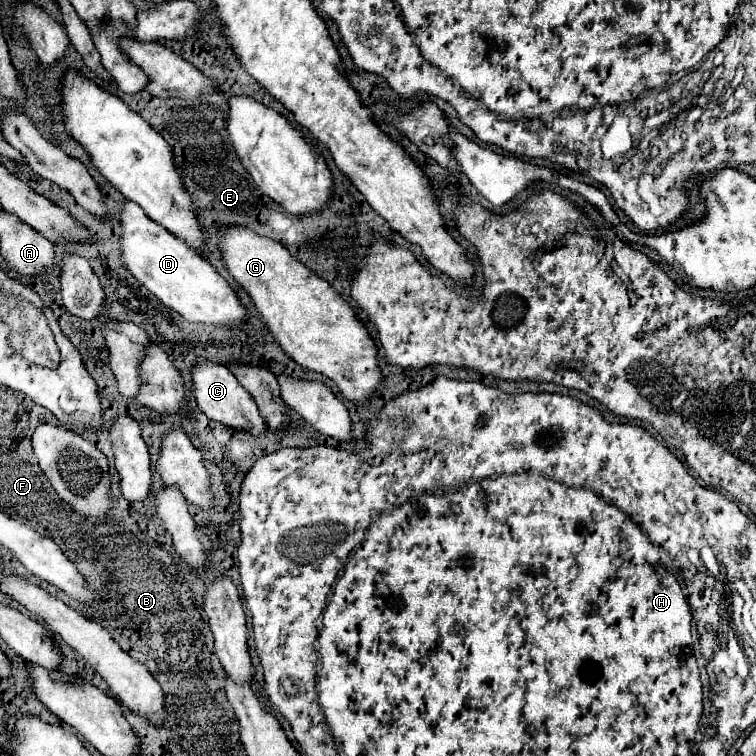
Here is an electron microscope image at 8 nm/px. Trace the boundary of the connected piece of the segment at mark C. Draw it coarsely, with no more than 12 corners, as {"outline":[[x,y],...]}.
{"outline":[[196,358],[192,396],[230,428],[260,436],[264,418],[232,372]]}

